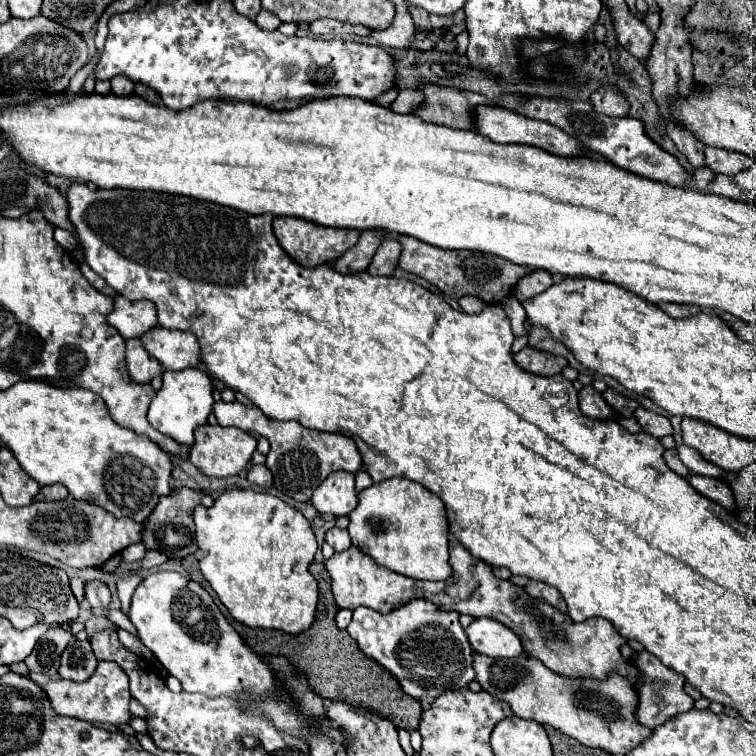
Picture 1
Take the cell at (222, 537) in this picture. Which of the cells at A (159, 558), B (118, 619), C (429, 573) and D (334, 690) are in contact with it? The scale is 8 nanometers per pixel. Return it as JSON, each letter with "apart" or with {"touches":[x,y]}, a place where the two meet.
{"A":"apart","B":"apart","C":"apart","D":{"touches":[281,630]}}

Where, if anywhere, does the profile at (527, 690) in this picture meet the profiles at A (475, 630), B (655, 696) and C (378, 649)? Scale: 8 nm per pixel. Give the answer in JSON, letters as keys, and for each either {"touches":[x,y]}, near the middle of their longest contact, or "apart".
{"A":{"touches":[497,658]},"B":{"touches":[638,708]},"C":{"touches":[473,666]}}

